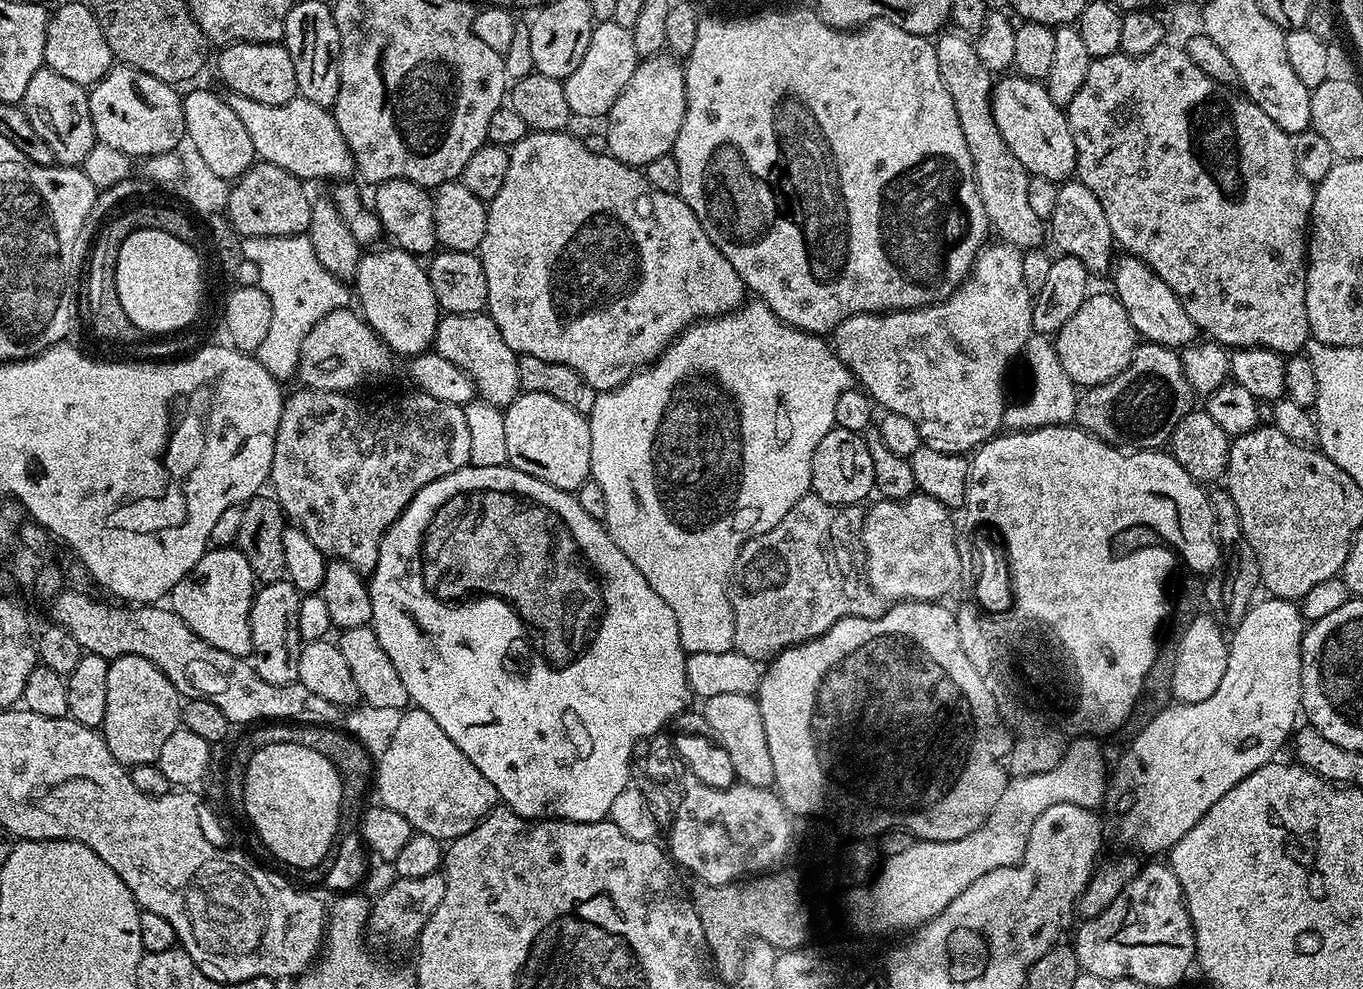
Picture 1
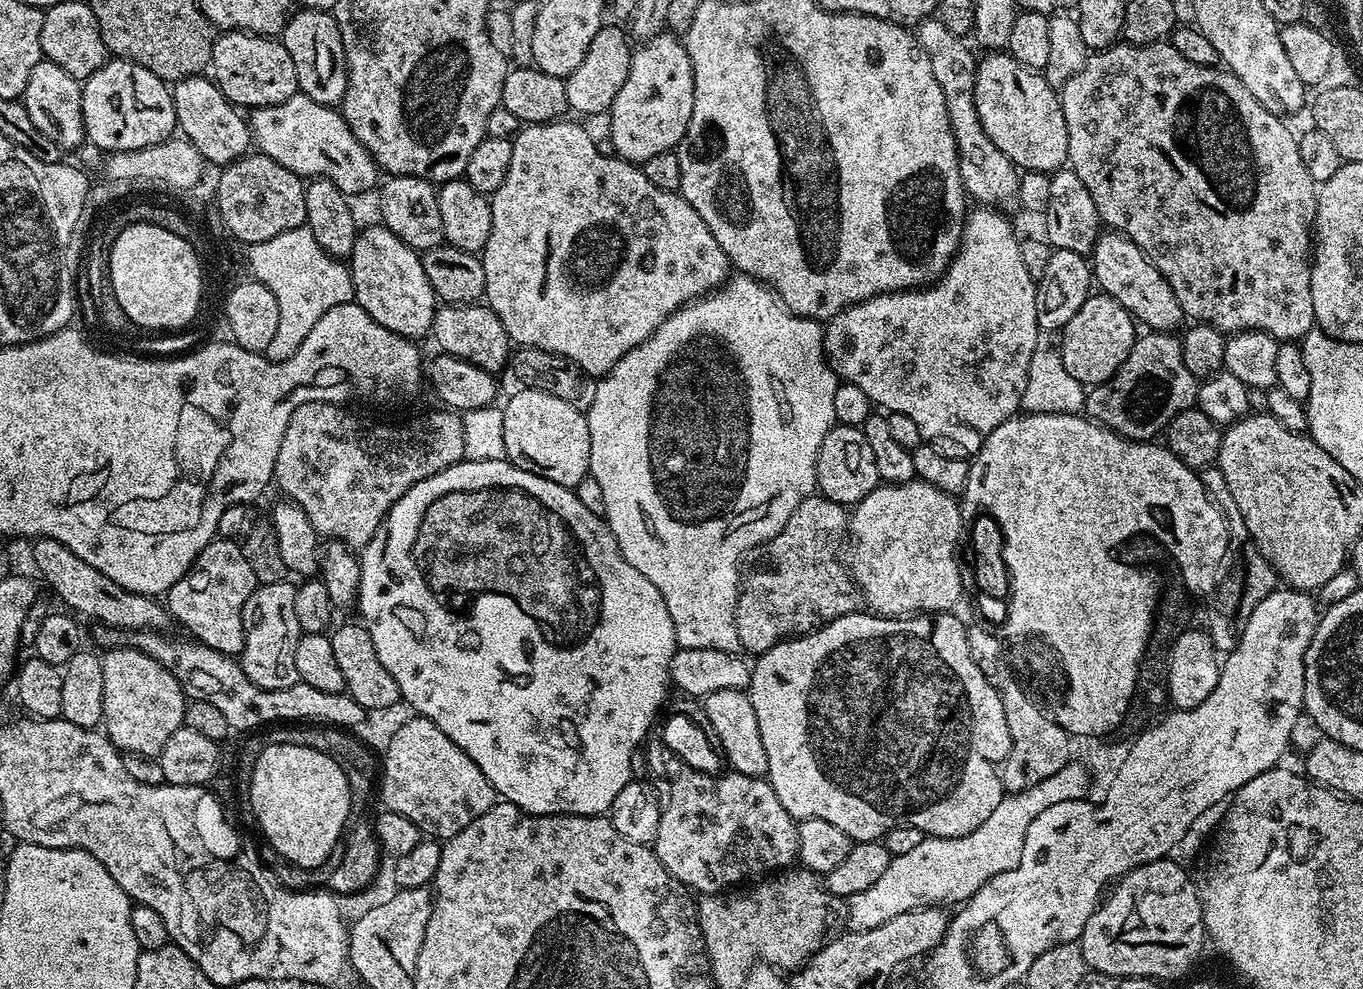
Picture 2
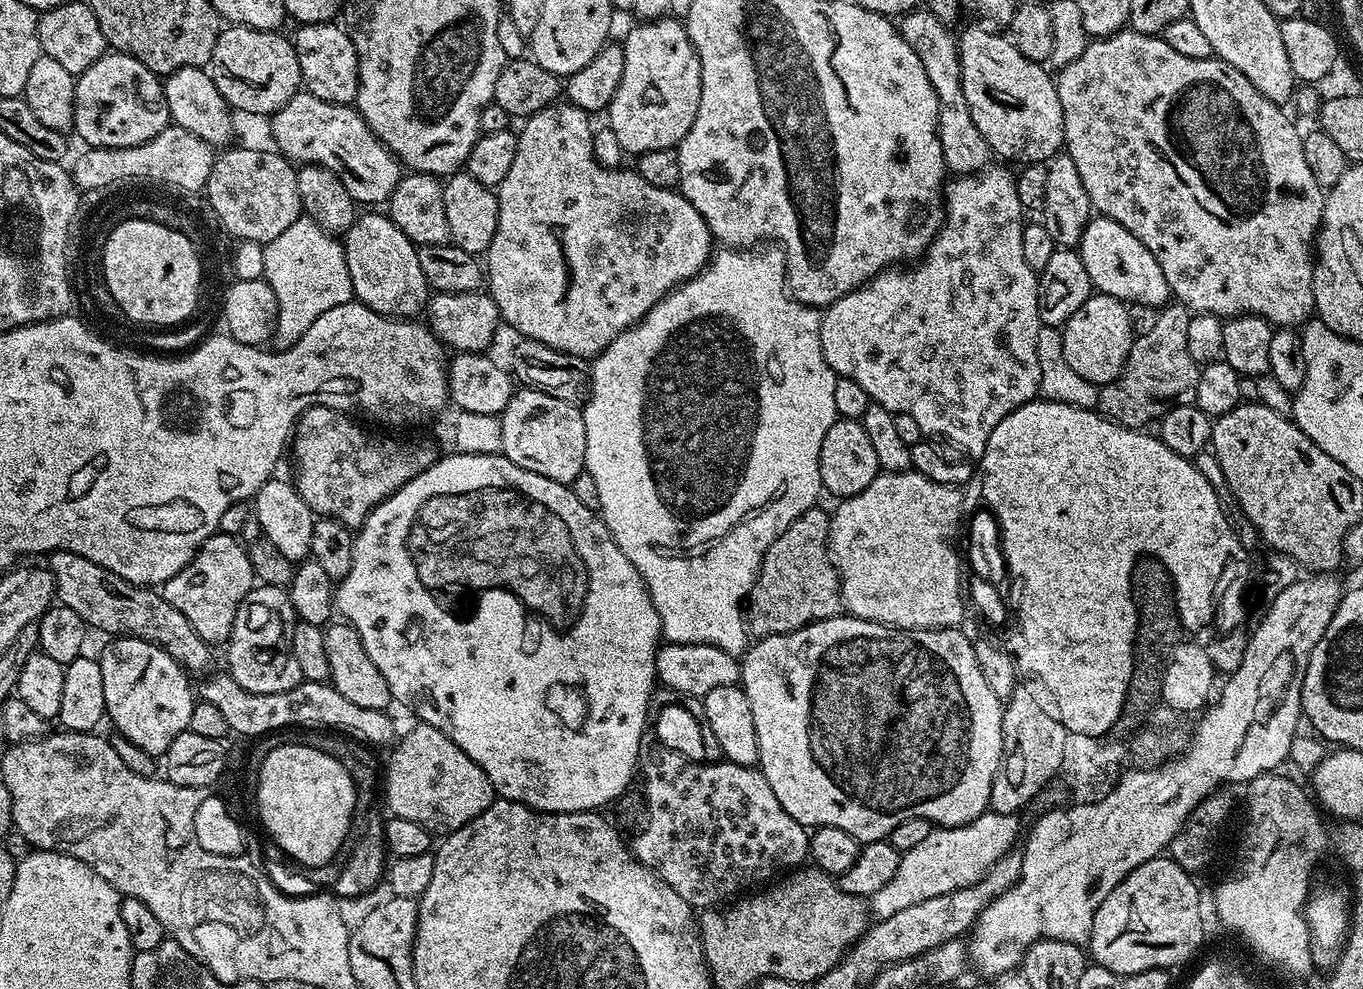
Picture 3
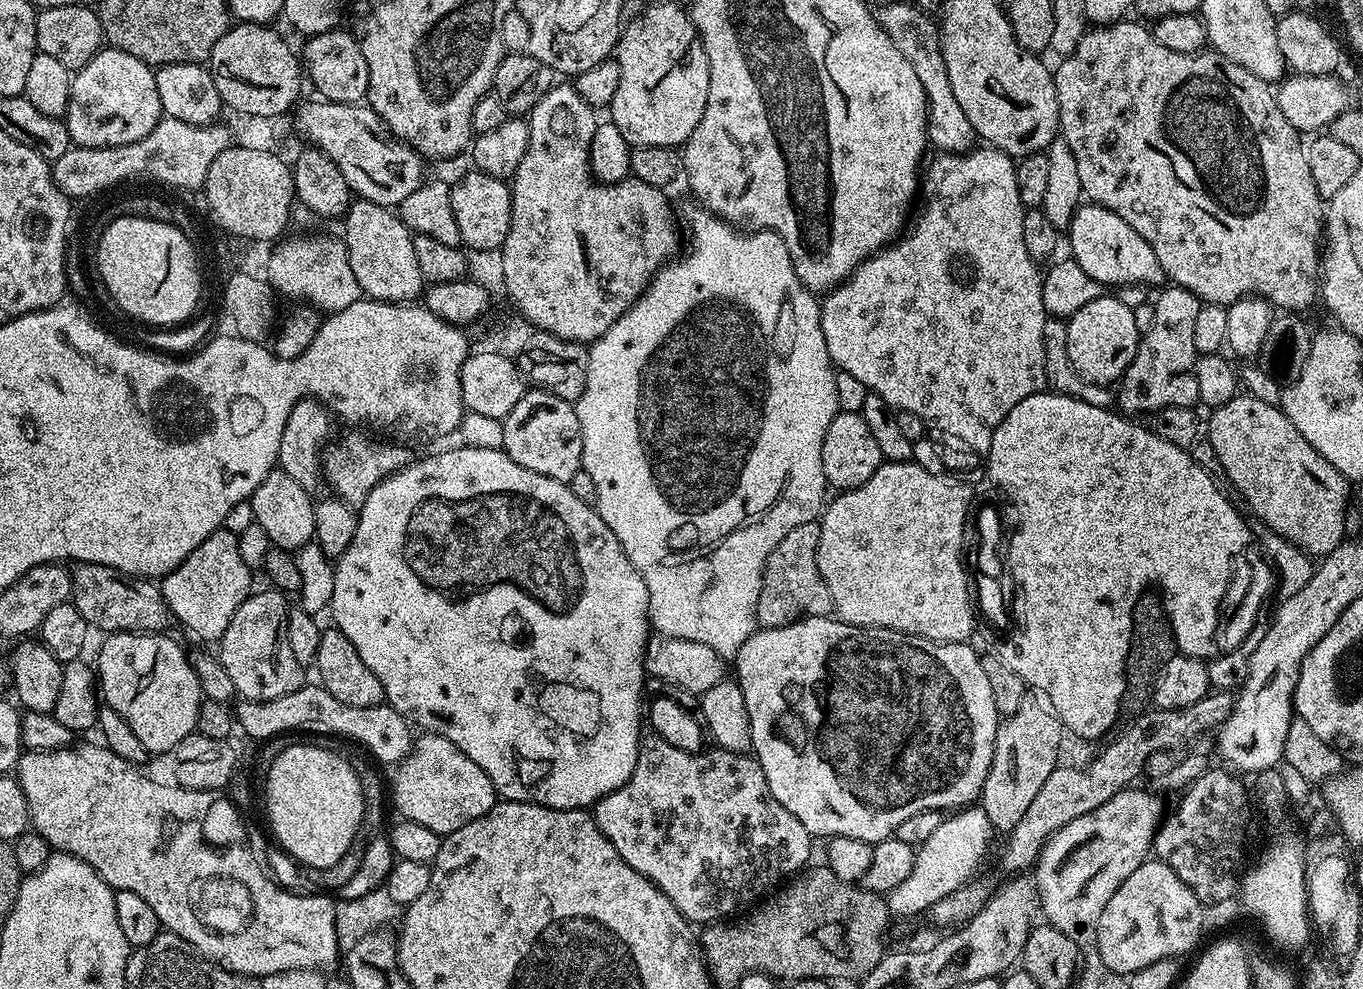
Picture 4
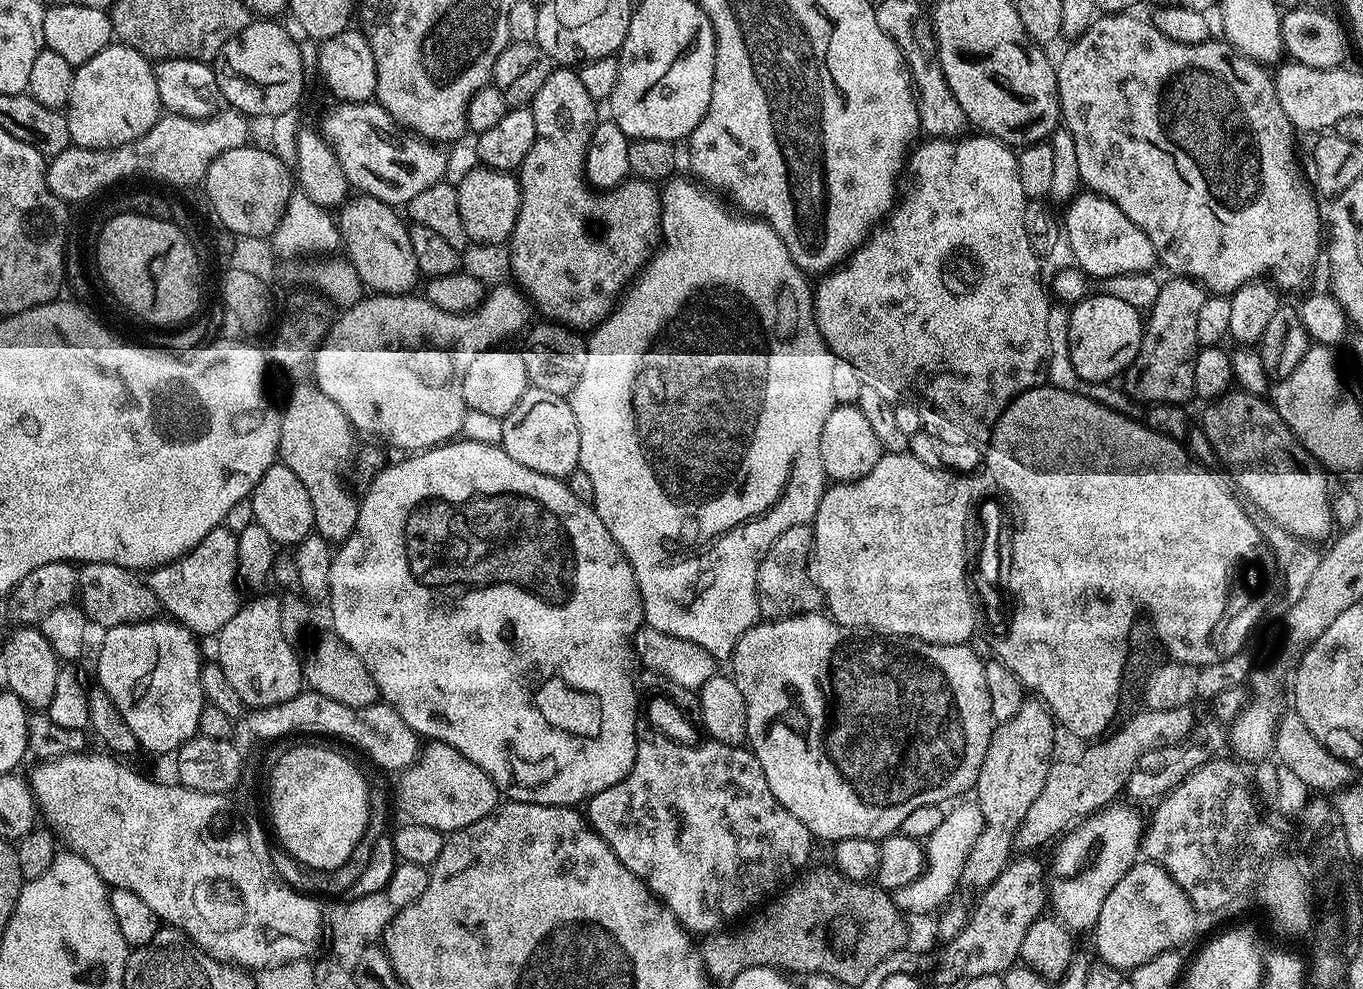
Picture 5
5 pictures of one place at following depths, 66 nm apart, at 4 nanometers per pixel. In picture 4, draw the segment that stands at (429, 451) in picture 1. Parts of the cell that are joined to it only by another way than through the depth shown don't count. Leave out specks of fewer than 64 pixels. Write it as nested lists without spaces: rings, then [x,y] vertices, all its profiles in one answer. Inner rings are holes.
[[[348,431],[352,432],[346,433],[336,445],[333,443],[323,453],[322,476],[326,484],[333,488],[329,489],[339,499],[346,504],[359,506],[368,497],[370,490],[374,490],[374,486],[381,484],[387,476],[392,476],[394,473],[401,472],[403,468],[408,467],[410,457],[408,457],[407,450],[400,445],[403,443],[388,442],[392,444],[383,444],[380,440],[371,440],[370,437],[363,436],[360,433],[363,431]]]

